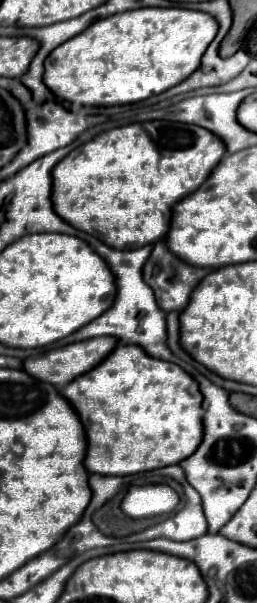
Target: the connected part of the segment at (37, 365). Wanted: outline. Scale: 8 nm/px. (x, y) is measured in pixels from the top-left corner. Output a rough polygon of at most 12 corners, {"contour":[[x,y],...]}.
{"contour":[[114,338],[66,344],[24,360],[24,370],[54,386],[98,366]]}

